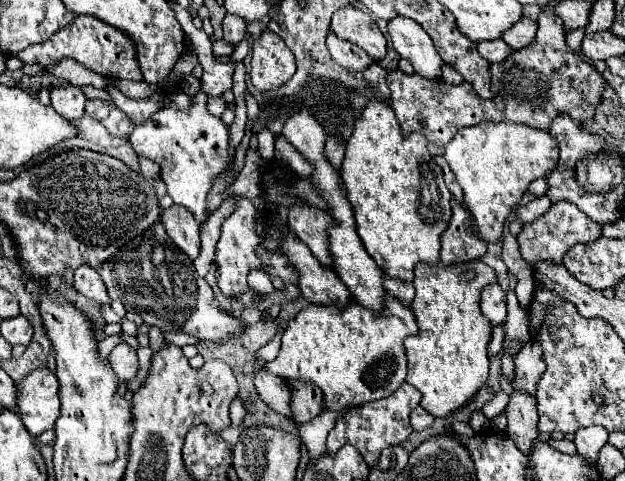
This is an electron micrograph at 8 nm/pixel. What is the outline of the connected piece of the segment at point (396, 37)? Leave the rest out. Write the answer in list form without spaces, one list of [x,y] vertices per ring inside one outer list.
[[[392,18],[388,22],[388,34],[394,50],[412,62],[414,70],[426,78],[440,78],[442,58],[434,50],[434,44],[426,30],[412,18]]]

